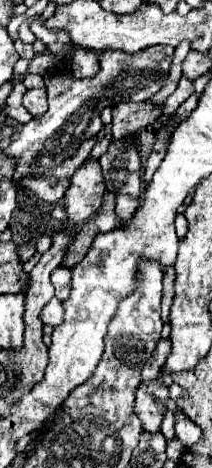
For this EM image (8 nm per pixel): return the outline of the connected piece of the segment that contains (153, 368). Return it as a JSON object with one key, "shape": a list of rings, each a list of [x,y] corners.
{"shape":[[[161,339],[159,341],[159,345],[155,347],[155,353],[153,353],[153,357],[147,361],[147,365],[143,367],[143,381],[149,381],[149,379],[155,379],[159,373],[161,373],[161,369],[163,369],[163,365],[165,365],[165,361],[167,361],[167,355],[171,353],[171,341],[169,339]]]}

